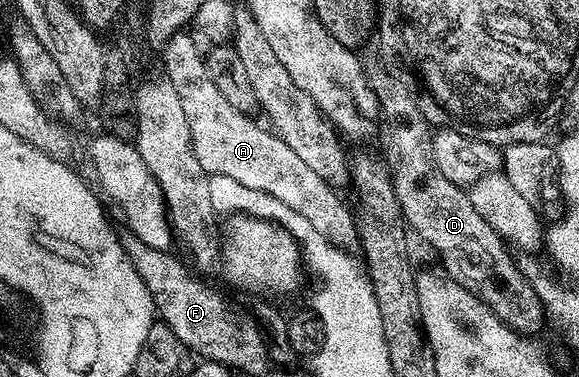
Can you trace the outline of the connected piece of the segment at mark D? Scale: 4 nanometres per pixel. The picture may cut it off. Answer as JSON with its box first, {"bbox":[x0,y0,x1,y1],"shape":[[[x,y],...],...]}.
{"bbox":[367,69,546,335],"shape":[[[370,69],[367,77],[369,86],[377,97],[380,121],[385,121],[381,126],[381,138],[385,141],[386,148],[389,149],[387,165],[406,227],[410,231],[418,230],[422,240],[430,242],[437,249],[442,262],[440,265],[451,280],[455,280],[464,290],[471,292],[483,304],[487,304],[487,308],[491,308],[491,312],[495,312],[495,316],[499,316],[503,324],[507,324],[513,330],[518,330],[523,335],[532,335],[534,333],[532,330],[540,322],[546,321],[541,298],[537,295],[537,287],[532,281],[529,283],[525,279],[524,272],[517,267],[516,260],[509,255],[511,250],[506,241],[475,210],[469,199],[468,189],[451,184],[451,180],[447,180],[447,176],[443,176],[437,170],[431,157],[431,129],[429,130],[428,124],[425,123],[427,115],[421,109],[415,94],[413,98],[412,92],[405,87],[404,80],[396,78],[389,70]]]}

